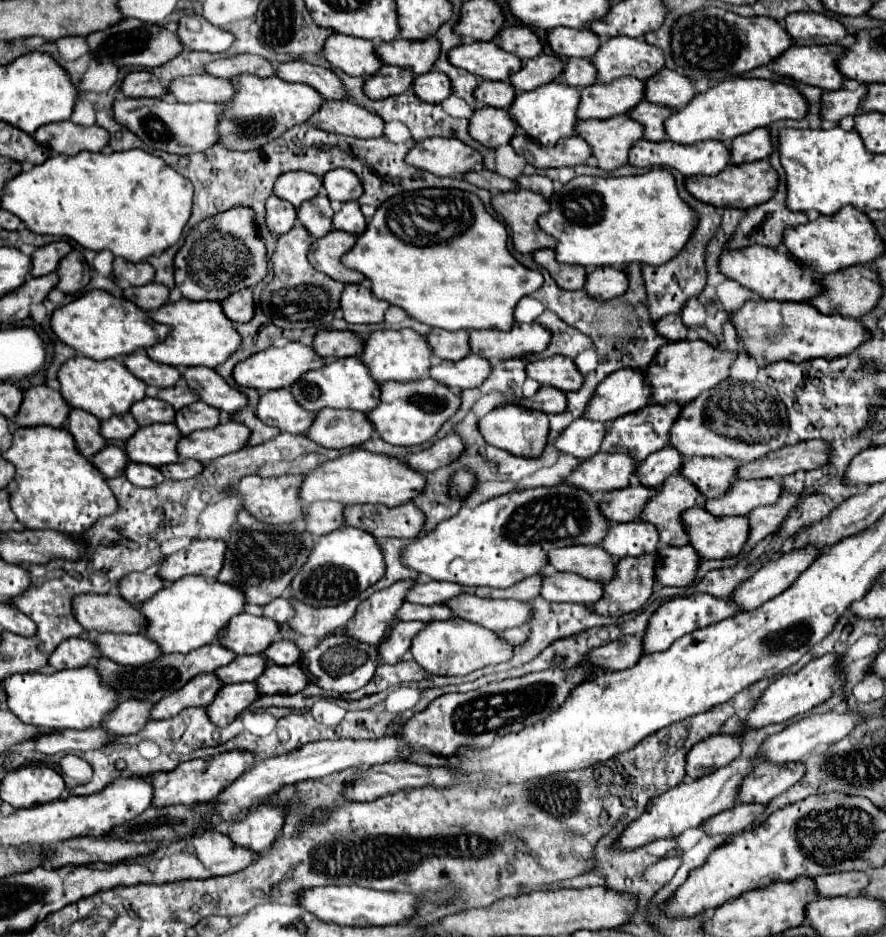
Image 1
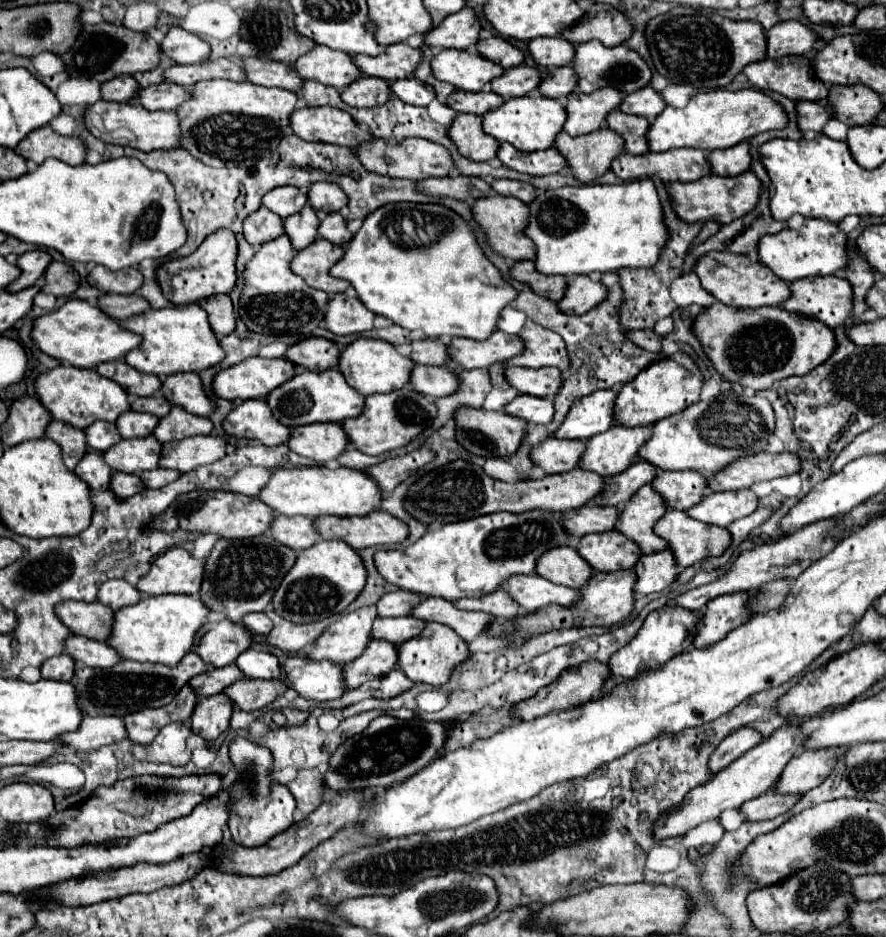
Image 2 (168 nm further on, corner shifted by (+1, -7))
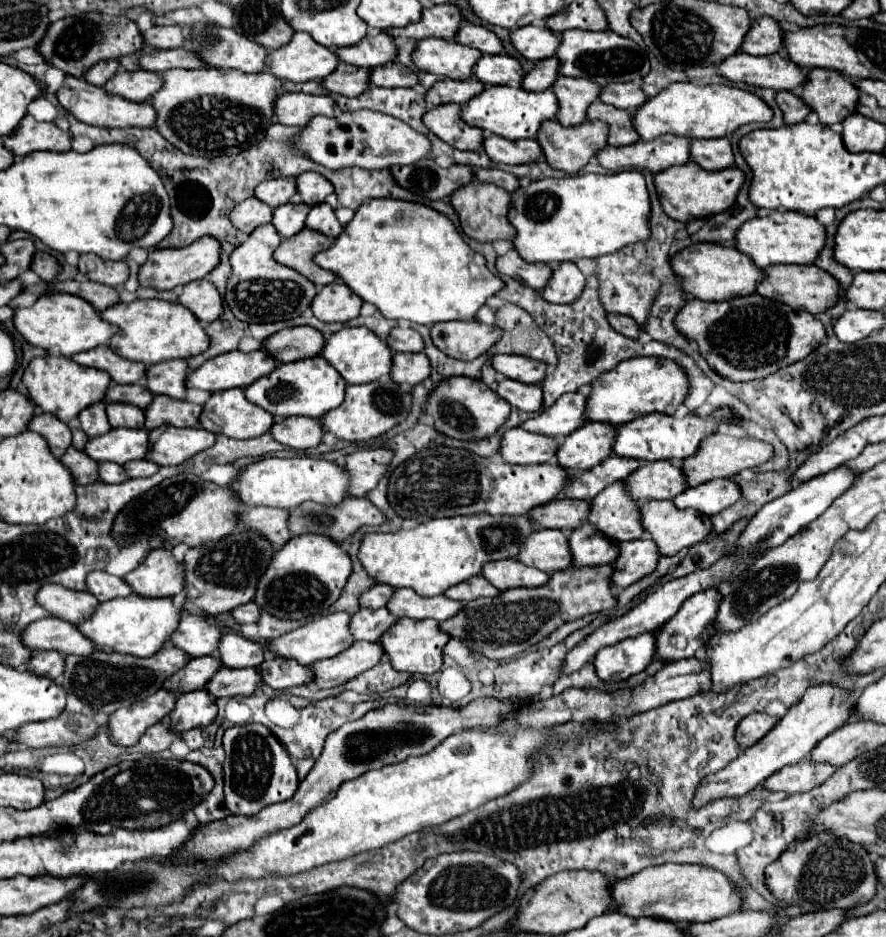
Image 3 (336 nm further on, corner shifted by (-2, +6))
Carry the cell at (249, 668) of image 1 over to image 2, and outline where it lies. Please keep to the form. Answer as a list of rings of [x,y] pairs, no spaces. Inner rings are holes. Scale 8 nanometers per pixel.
[[[235,663],[227,665],[227,667],[221,667],[221,669],[211,669],[211,671],[205,671],[205,673],[199,673],[195,675],[189,685],[191,689],[197,693],[197,695],[217,695],[221,693],[225,687],[229,687],[233,681],[241,679],[241,671]]]

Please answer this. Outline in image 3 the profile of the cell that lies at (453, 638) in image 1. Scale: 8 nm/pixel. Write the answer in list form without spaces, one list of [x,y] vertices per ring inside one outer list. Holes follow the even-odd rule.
[[[400,618],[388,632],[384,632],[380,642],[390,658],[390,664],[398,672],[434,674],[442,668],[442,648],[450,642],[450,638],[440,630],[440,624],[436,620],[426,618],[424,622],[416,622],[412,618]]]

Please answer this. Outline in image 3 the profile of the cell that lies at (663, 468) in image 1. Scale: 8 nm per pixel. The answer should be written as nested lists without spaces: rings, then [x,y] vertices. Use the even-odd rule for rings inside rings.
[[[610,456],[592,470],[574,474],[574,480],[570,482],[570,486],[566,486],[562,496],[576,500],[592,500],[596,498],[596,494],[600,494],[600,490],[604,490],[604,486],[624,480],[636,468],[640,468],[640,462],[636,462],[634,458]]]

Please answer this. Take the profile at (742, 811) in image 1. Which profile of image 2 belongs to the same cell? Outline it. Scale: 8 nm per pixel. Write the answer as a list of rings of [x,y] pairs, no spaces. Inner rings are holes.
[[[769,789],[763,795],[743,803],[741,811],[747,815],[749,821],[773,819],[781,813],[787,813],[799,799],[801,795],[783,795],[783,793],[777,793],[775,789]]]

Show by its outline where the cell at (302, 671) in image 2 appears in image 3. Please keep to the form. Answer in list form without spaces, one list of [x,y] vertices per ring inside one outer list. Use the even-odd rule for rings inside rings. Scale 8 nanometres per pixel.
[[[280,656],[268,658],[266,662],[260,664],[258,668],[262,672],[264,684],[268,684],[274,690],[284,690],[292,686],[302,686],[314,682],[312,666],[302,666],[296,660],[284,660]]]

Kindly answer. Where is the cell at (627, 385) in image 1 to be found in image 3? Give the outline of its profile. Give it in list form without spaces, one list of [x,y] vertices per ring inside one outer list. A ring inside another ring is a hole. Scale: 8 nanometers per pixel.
[[[568,392],[556,400],[552,408],[546,408],[538,416],[526,420],[522,428],[552,438],[564,438],[572,434],[572,430],[578,430],[582,424],[586,424],[584,406],[588,406],[588,394]]]

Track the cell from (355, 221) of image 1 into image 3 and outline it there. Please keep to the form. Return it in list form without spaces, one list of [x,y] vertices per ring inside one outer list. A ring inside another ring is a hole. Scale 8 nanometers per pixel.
[[[322,202],[320,206],[314,206],[306,218],[306,226],[312,230],[318,230],[330,238],[338,238],[344,230],[344,226],[338,222],[334,208],[328,202]]]

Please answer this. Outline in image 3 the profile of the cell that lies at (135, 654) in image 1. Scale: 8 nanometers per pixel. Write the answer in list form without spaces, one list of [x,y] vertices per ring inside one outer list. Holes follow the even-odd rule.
[[[44,618],[38,622],[32,622],[28,630],[24,630],[24,644],[28,648],[36,650],[60,650],[64,656],[66,654],[78,654],[78,656],[88,656],[96,650],[80,630],[62,620],[62,618]]]

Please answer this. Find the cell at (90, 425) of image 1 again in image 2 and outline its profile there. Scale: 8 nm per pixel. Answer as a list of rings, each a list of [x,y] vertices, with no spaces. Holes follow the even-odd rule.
[[[51,421],[45,429],[45,437],[55,441],[61,447],[63,453],[63,463],[69,471],[75,469],[75,465],[81,461],[85,455],[85,433],[81,429],[73,429],[61,421]]]

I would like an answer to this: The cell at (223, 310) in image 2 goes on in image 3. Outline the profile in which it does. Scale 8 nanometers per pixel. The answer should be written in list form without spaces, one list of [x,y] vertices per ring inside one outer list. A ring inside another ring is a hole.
[[[196,280],[184,286],[184,292],[178,298],[180,304],[190,308],[198,320],[214,322],[224,314],[222,298],[218,288],[210,280]]]

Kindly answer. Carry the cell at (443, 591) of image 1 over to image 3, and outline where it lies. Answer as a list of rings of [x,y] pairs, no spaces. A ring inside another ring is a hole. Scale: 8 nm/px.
[[[376,584],[372,590],[366,590],[360,596],[360,606],[364,606],[364,608],[382,608],[382,606],[388,604],[388,598],[392,598],[392,594],[394,594],[392,586]]]

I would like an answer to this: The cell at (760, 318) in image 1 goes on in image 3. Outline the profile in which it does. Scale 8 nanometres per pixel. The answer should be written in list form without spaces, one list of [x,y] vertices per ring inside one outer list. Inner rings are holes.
[[[750,294],[724,302],[688,300],[676,316],[676,328],[698,342],[708,364],[732,382],[748,382],[804,360],[826,338],[824,324],[806,310],[792,310],[782,302]]]

